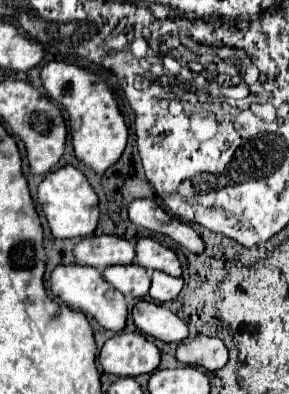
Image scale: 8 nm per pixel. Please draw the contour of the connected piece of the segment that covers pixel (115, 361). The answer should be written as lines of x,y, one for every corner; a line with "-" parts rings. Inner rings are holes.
116,333
100,349
98,361
110,375
136,377
158,367
160,351
140,333

